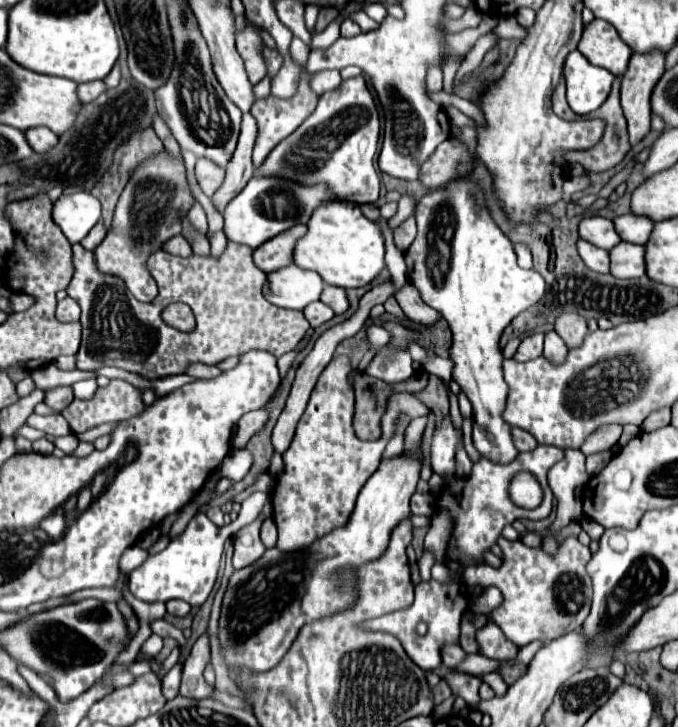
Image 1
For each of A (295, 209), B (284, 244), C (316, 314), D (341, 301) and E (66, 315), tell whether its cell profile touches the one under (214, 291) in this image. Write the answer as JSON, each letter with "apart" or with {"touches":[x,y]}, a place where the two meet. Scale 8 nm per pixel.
{"A":{"touches":[241,244]},"B":{"touches":[256,264]},"C":{"touches":[305,318]},"D":"apart","E":{"touches":[78,305]}}

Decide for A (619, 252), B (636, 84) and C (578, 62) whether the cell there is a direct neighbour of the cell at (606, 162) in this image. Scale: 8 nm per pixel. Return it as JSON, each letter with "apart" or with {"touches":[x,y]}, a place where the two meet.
{"A":"apart","B":{"touches":[623,112]},"C":{"touches":[606,98]}}

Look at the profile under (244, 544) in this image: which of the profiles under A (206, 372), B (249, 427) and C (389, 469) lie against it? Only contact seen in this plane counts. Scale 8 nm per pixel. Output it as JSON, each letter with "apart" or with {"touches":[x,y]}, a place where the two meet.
{"A":"apart","B":"apart","C":{"touches":[253,562]}}

